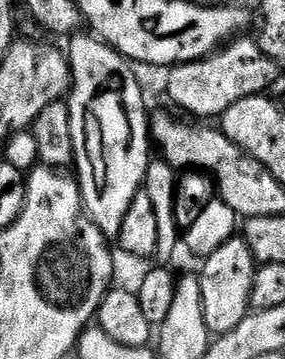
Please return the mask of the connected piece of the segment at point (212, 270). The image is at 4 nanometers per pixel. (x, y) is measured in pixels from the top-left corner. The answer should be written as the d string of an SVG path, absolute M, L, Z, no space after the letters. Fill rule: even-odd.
M241 237L225 241L217 253L206 256L202 260L203 275L198 276L201 285L201 301L205 313L205 325L210 329L212 336L218 337L237 329L241 321L251 311L251 290L257 264L253 253L249 253L249 245Z

